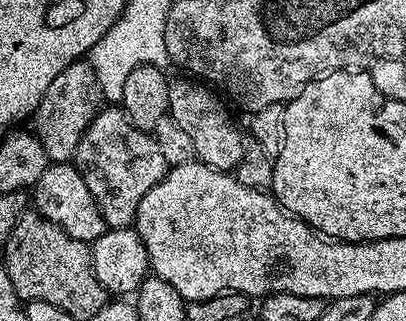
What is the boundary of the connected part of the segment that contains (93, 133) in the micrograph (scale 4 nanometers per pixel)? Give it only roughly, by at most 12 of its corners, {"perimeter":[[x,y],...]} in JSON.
{"perimeter":[[119,105],[73,160],[108,228],[131,227],[167,175],[154,134]]}

